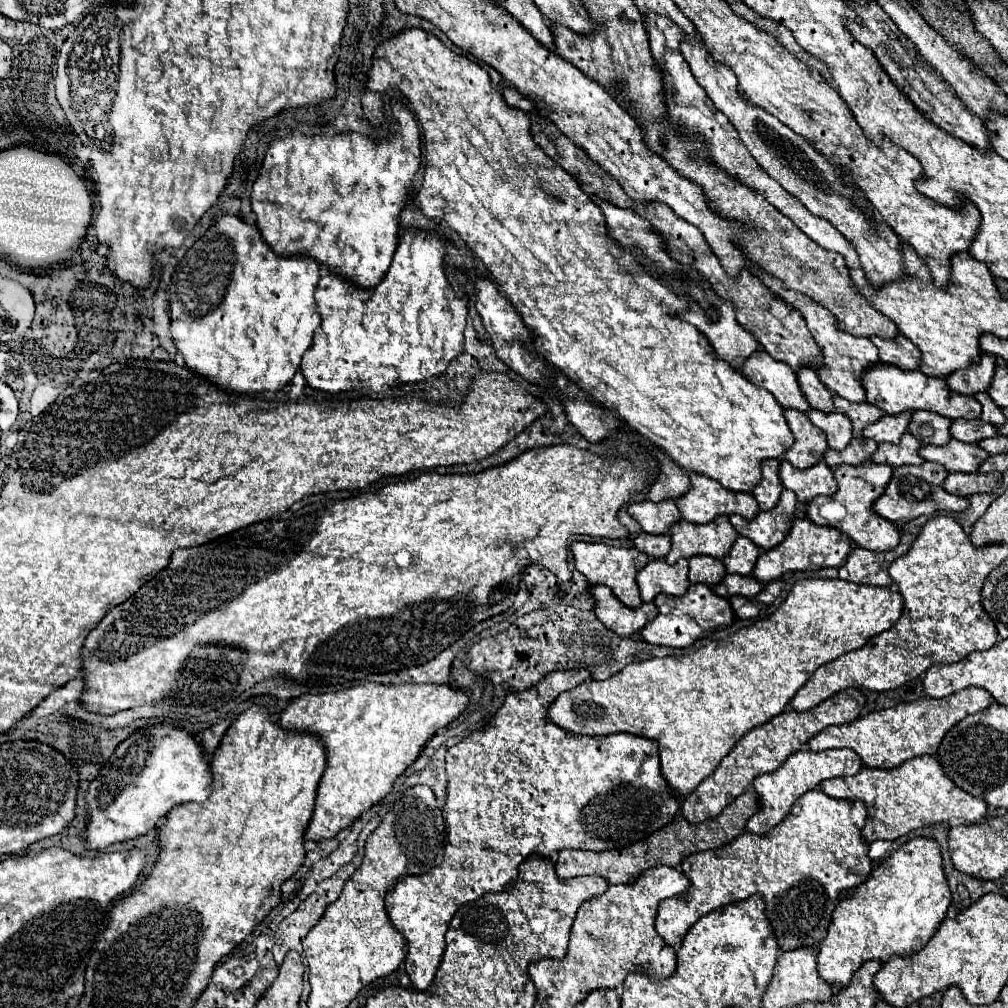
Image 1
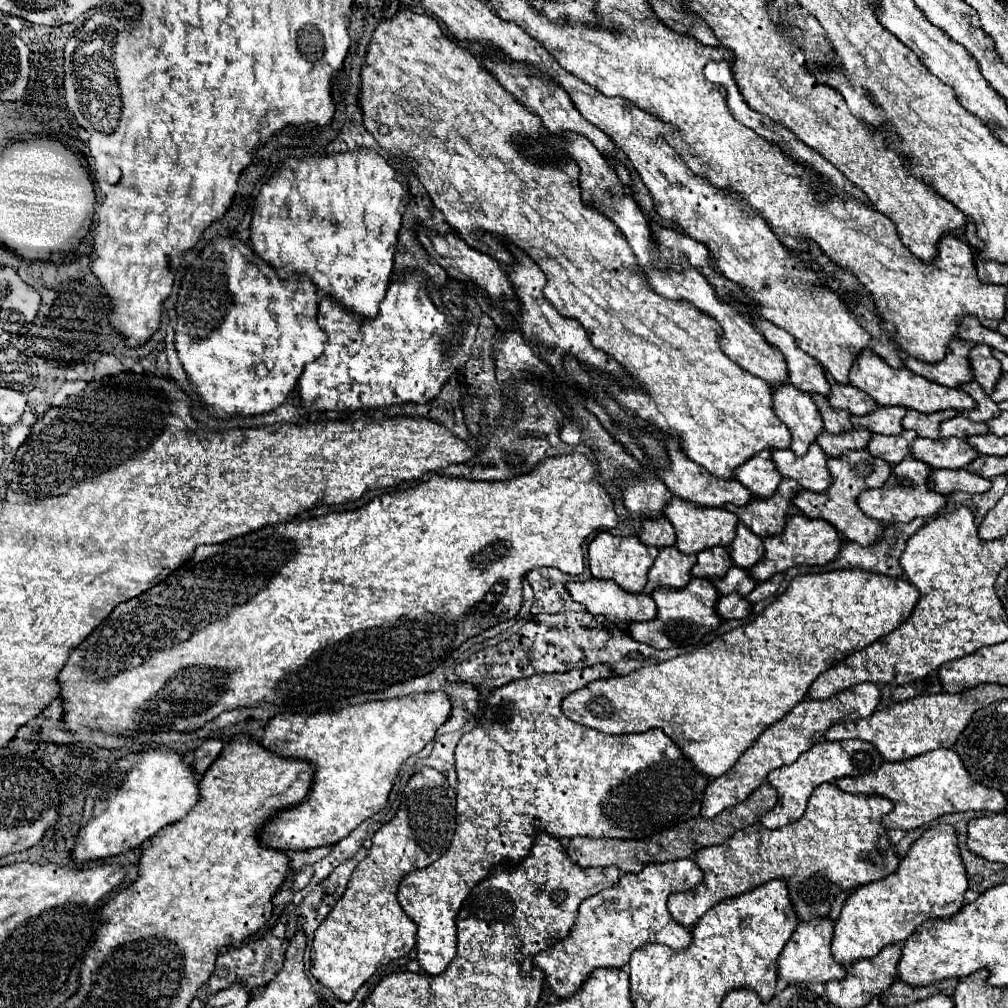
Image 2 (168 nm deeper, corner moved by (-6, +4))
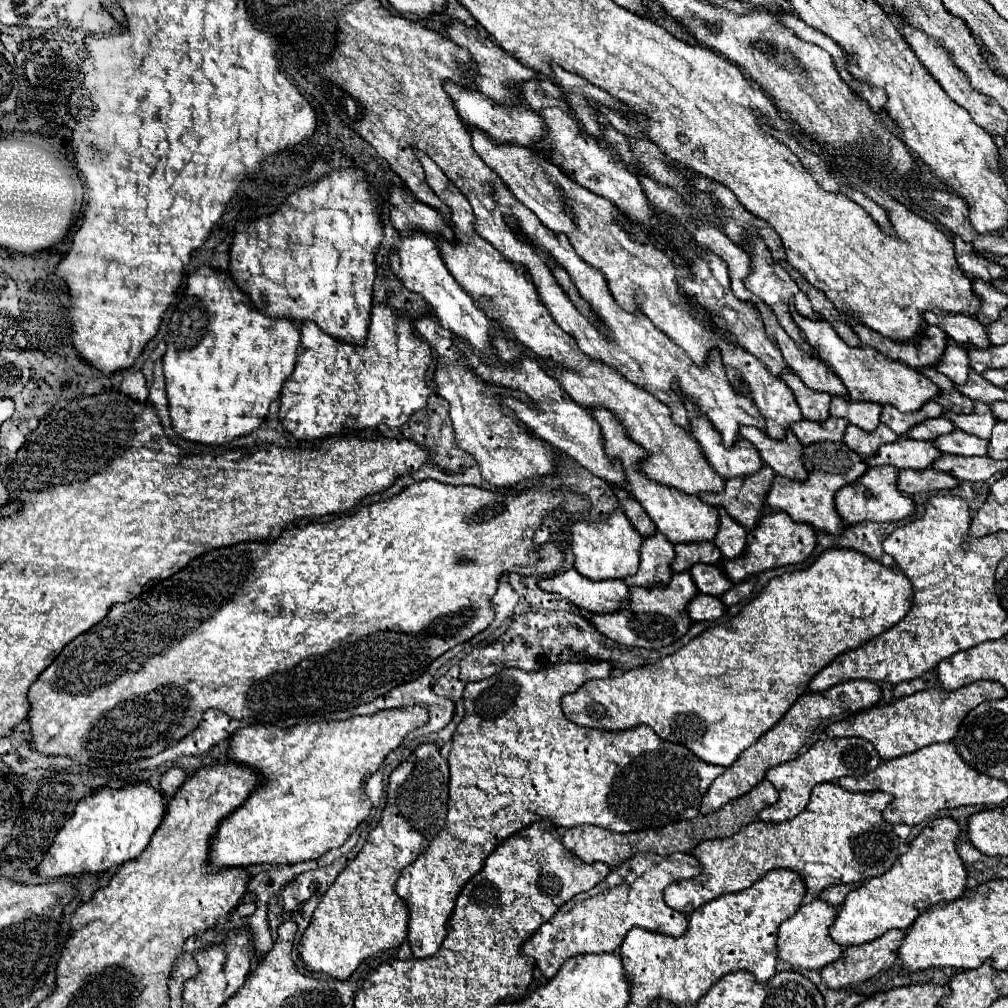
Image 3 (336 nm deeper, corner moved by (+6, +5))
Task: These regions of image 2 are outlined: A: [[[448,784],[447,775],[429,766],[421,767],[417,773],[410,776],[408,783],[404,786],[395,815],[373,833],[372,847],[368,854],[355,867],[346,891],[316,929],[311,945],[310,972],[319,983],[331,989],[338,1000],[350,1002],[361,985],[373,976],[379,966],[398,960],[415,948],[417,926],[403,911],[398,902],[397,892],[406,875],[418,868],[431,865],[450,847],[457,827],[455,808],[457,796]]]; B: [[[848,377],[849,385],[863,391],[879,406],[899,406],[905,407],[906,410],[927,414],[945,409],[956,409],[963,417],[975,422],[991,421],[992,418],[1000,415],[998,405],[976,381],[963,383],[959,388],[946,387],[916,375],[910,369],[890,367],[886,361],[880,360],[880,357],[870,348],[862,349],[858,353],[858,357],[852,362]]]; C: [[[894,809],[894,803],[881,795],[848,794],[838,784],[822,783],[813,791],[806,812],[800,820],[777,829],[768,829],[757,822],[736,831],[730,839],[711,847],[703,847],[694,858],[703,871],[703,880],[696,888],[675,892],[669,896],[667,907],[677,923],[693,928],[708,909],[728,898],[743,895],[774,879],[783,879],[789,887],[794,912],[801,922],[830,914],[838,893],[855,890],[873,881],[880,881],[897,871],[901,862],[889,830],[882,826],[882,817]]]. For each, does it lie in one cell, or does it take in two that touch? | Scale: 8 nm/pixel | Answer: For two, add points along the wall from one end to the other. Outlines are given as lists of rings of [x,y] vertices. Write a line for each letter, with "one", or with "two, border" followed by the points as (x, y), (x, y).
A: one
B: two, border (959, 388), (975, 403), (971, 408), (960, 412)
C: one

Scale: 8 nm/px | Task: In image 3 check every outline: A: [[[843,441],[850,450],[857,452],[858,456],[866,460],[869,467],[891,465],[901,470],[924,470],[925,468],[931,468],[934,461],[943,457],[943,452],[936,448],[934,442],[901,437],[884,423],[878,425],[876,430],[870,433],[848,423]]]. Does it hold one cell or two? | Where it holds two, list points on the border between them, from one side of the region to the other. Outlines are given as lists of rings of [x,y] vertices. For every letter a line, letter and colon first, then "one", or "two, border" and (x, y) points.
A: two, border (900, 437), (890, 443), (885, 443), (865, 459)

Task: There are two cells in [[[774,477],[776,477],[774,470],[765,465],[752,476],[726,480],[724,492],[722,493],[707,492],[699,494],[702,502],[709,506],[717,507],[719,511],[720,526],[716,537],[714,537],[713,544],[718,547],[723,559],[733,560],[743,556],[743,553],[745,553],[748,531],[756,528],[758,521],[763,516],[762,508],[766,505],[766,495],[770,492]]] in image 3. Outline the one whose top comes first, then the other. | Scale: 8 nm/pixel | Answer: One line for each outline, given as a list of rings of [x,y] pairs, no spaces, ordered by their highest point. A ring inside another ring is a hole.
[[[765,465],[752,476],[726,480],[722,493],[700,493],[699,497],[709,506],[724,508],[733,520],[749,531],[756,528],[763,516],[762,508],[774,477],[774,470]]]
[[[717,507],[720,515],[719,530],[714,537],[715,544],[725,560],[733,560],[743,556],[747,546],[748,531],[744,529],[736,520],[722,507]]]

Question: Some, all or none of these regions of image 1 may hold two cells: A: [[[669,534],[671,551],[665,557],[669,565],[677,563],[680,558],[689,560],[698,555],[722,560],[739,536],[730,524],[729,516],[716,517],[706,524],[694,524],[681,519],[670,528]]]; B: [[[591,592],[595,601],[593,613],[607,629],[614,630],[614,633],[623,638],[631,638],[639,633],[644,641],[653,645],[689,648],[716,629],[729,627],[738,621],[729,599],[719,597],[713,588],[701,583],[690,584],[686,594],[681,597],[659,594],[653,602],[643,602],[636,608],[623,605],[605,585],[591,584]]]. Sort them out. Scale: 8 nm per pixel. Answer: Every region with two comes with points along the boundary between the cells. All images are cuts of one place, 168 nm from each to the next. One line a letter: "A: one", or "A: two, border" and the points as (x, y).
A: one
B: two, border (653, 601), (657, 612), (653, 619), (639, 633)

